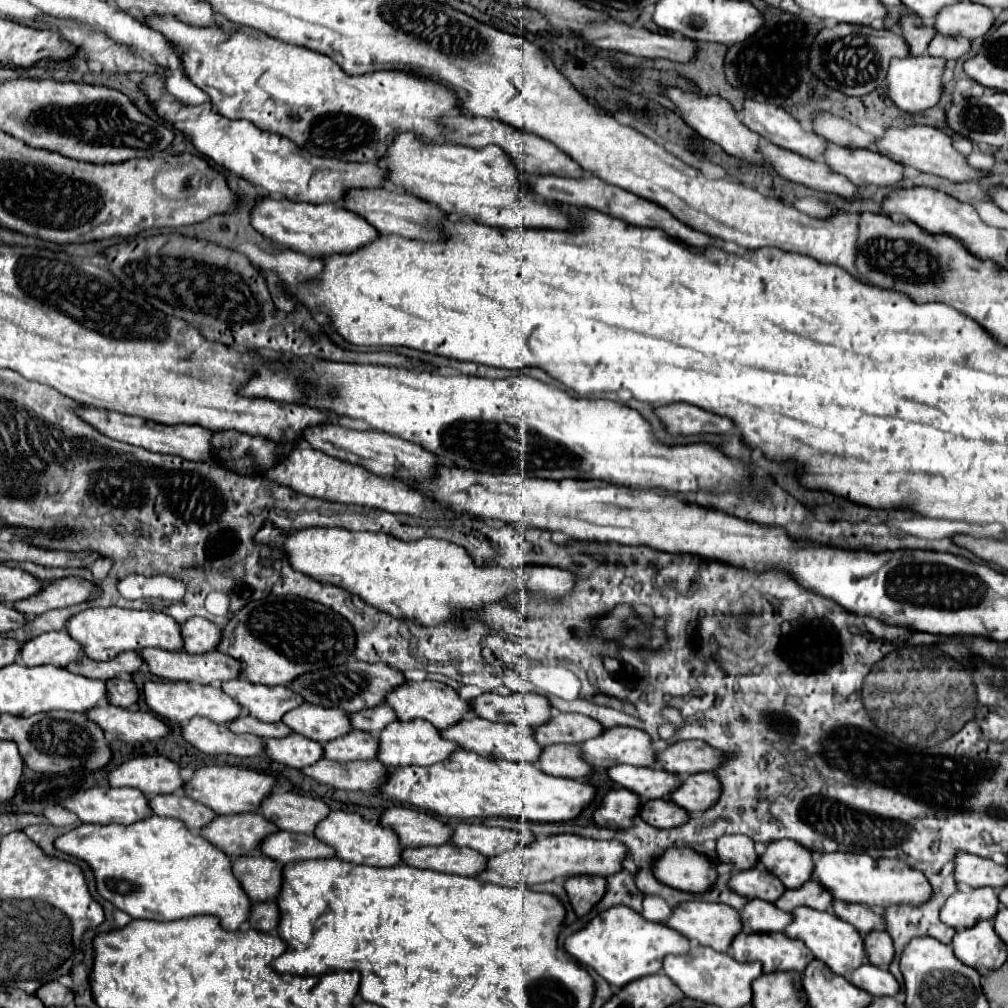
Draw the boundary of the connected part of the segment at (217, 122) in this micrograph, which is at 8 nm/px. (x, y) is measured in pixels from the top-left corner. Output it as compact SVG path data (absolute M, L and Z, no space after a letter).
M161 73L147 75L143 79L143 89L163 119L171 121L175 129L193 137L193 145L199 153L211 157L215 163L227 167L235 175L255 183L271 197L307 203L341 203L353 189L383 189L389 181L389 171L377 163L347 163L341 159L315 157L309 155L309 151L295 147L281 135L261 131L249 121L233 121L215 113L211 103L197 107L183 105L167 93L165 77Z

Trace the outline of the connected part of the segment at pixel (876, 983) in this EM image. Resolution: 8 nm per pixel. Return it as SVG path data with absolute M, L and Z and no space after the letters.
M863 963L855 971L851 971L851 983L863 991L867 991L873 997L879 995L895 995L899 991L897 979L881 967L875 967L871 963Z

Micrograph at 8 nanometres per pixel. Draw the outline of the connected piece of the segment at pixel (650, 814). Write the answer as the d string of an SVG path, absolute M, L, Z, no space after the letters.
M651 799L641 805L639 817L653 827L677 827L689 819L689 813L681 811L675 803L669 803L669 799Z

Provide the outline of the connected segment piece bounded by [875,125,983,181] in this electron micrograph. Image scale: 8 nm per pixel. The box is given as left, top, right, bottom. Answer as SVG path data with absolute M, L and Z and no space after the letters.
M907 125L907 127L889 127L881 139L875 141L875 149L881 155L887 155L889 159L901 163L901 165L911 165L923 173L931 173L937 177L945 177L949 181L969 181L973 177L983 175L983 171L977 171L967 165L965 157L953 149L951 137L945 135L943 131L927 125Z

